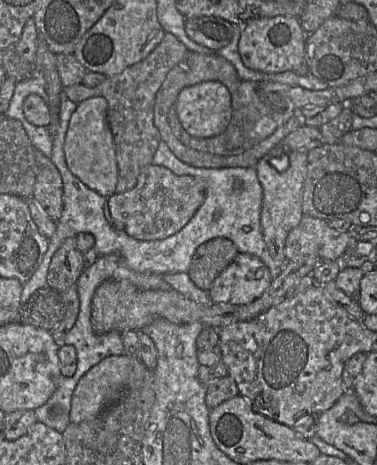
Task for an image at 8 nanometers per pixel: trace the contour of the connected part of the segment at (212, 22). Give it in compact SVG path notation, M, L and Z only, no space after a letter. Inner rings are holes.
M202 16L185 19L185 32L194 42L218 51L231 41L234 24L221 18Z

